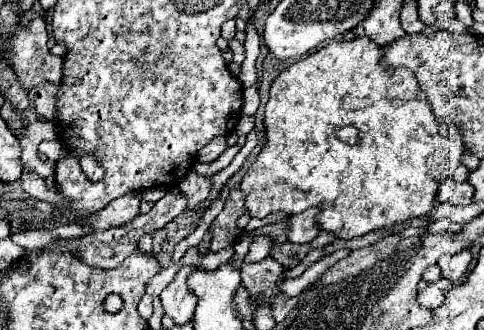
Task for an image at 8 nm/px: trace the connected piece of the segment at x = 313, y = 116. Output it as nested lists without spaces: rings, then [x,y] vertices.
[[[359,36],[355,40],[331,40],[327,46],[323,46],[321,50],[317,50],[315,54],[291,64],[289,68],[285,68],[275,82],[271,84],[269,90],[269,102],[265,106],[265,130],[267,130],[267,142],[261,148],[261,152],[257,154],[257,158],[253,160],[253,164],[249,166],[247,174],[241,180],[241,192],[245,196],[245,206],[247,206],[247,214],[251,218],[265,218],[271,212],[285,212],[289,216],[299,214],[307,208],[321,208],[321,214],[317,216],[317,224],[321,226],[321,230],[333,232],[337,238],[343,240],[351,240],[357,236],[363,236],[367,232],[379,230],[379,228],[387,228],[393,226],[397,222],[409,220],[409,218],[417,218],[417,216],[425,216],[427,212],[431,212],[437,206],[437,190],[439,186],[451,178],[451,174],[455,172],[455,168],[461,164],[461,154],[463,154],[463,142],[461,142],[461,132],[459,128],[445,124],[445,132],[441,132],[441,126],[425,98],[425,92],[419,88],[415,74],[409,68],[393,68],[393,66],[385,66],[383,64],[383,48],[373,44],[367,36]]]

